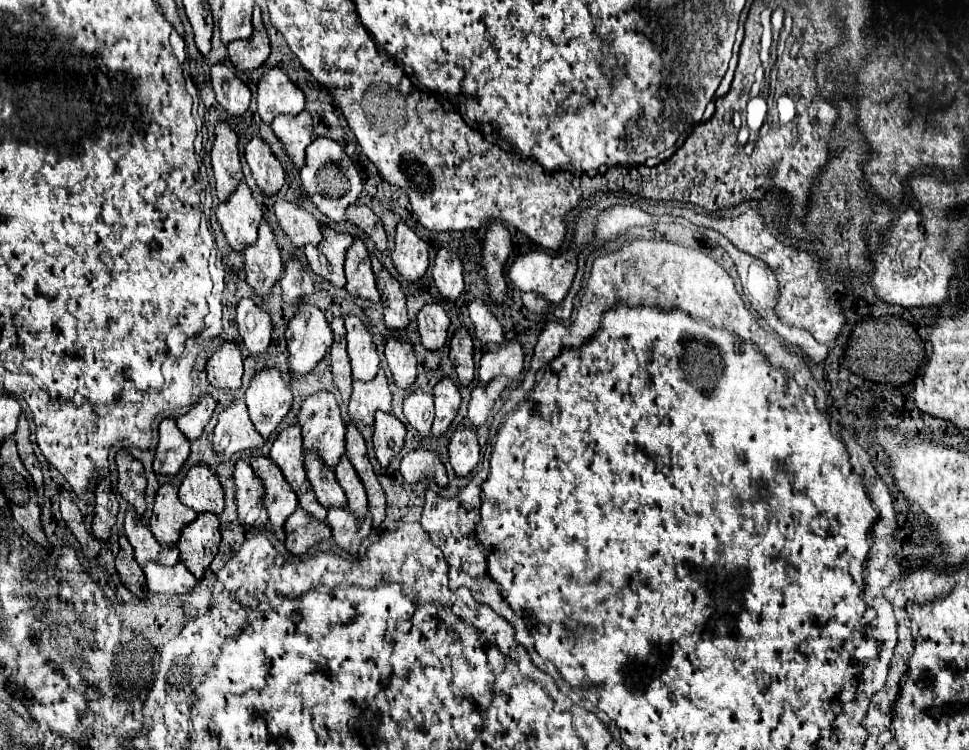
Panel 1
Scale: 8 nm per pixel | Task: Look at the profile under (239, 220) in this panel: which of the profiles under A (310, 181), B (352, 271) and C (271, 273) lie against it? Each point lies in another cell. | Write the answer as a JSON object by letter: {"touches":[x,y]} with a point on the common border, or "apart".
{"A":"apart","B":"apart","C":{"touches":[257,237]}}

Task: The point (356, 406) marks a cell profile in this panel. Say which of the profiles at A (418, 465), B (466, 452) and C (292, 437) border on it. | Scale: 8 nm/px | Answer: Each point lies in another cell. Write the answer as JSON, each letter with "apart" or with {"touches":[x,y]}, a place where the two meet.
{"A":"apart","B":"apart","C":"apart"}

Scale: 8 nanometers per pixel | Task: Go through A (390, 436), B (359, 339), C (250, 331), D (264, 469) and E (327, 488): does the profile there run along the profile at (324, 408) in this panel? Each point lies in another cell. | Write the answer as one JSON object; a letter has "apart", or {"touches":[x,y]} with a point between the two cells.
{"A":"apart","B":"apart","C":"apart","D":"apart","E":{"touches":[319,460]}}

